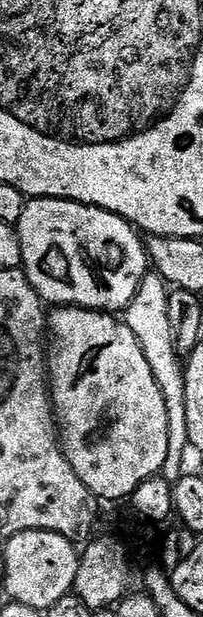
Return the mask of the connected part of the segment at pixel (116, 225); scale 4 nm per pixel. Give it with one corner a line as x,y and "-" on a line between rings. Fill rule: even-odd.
31,199
23,204
17,234
23,254
22,270
39,298
47,305
123,313
135,300
143,277
149,271
149,256
140,232
121,216
103,211
99,207
74,203
68,199

